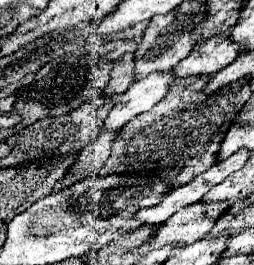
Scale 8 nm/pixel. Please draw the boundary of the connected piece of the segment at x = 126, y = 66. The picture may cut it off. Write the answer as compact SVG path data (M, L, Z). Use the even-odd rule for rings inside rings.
M125 54L123 58L115 60L109 84L105 88L105 94L121 94L127 90L133 82L133 54Z

